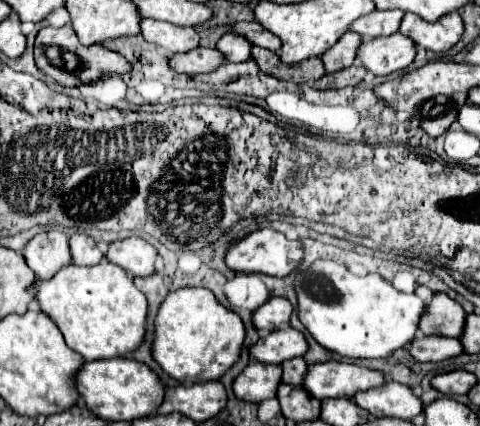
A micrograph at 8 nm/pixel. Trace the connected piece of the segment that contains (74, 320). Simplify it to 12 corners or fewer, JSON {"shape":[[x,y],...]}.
{"shape":[[108,260],[38,280],[84,360],[132,356],[148,300]]}

